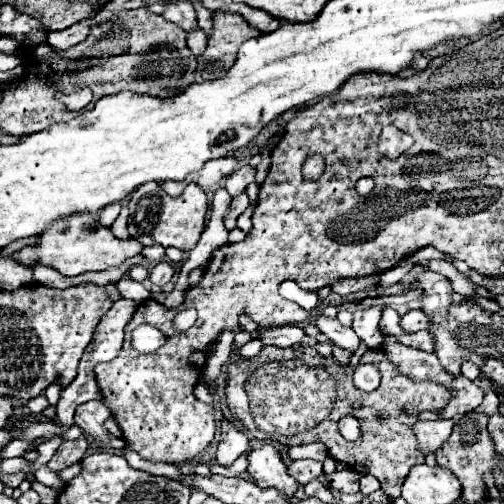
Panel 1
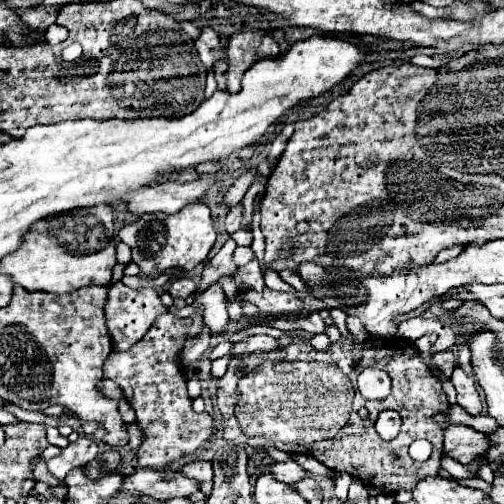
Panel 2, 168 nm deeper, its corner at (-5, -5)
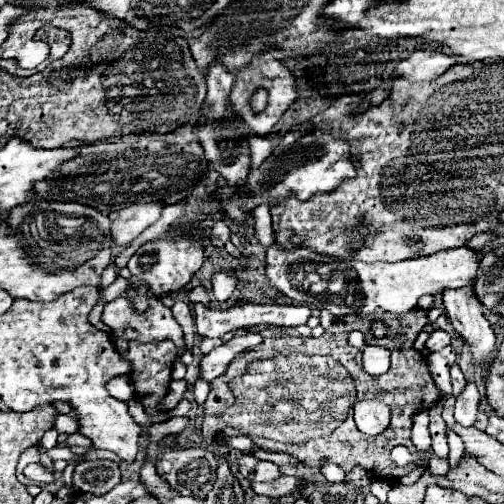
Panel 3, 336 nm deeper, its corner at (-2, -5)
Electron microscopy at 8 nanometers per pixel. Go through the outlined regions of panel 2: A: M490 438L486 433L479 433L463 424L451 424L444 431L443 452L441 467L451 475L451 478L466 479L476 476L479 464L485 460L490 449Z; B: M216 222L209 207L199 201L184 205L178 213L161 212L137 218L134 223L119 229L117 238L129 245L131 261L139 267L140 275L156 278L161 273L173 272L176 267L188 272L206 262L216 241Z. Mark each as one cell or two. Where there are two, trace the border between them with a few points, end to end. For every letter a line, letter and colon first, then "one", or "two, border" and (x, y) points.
A: two, border (444, 455), (452, 456), (464, 464), (477, 457), (482, 460)
B: one

